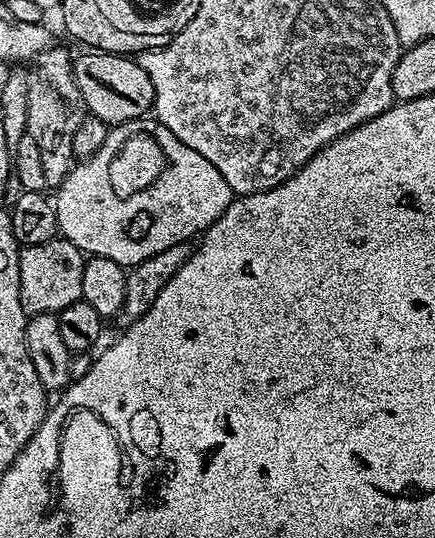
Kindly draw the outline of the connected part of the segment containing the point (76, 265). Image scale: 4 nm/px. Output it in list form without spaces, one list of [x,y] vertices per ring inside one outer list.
[[[55,238],[43,244],[25,245],[18,253],[20,262],[20,302],[30,316],[60,313],[82,299],[84,266],[87,257],[72,242]]]

